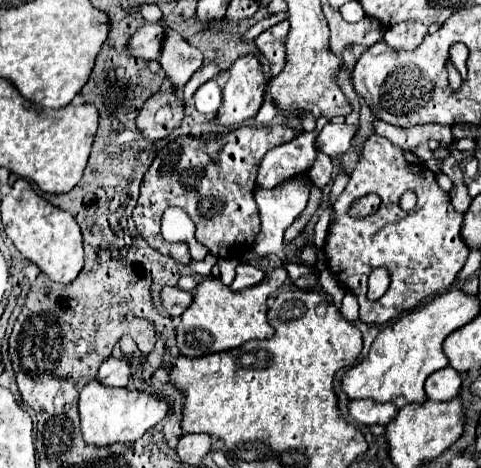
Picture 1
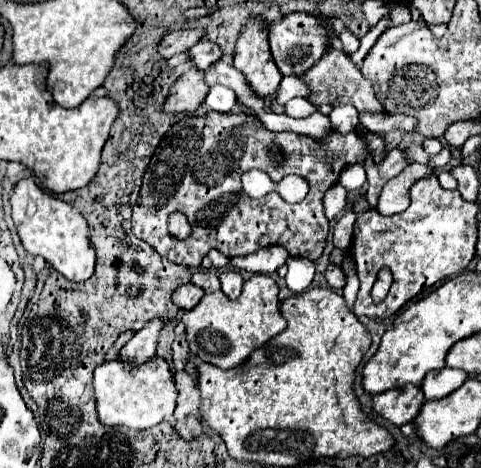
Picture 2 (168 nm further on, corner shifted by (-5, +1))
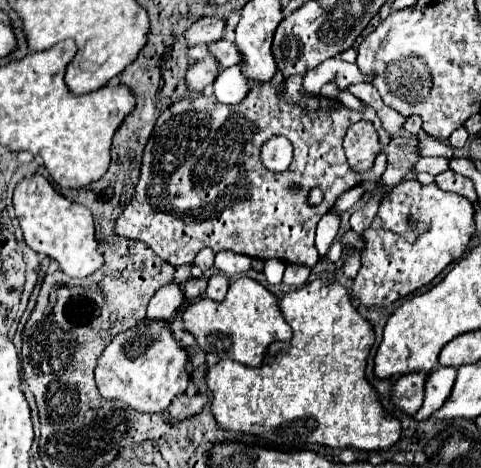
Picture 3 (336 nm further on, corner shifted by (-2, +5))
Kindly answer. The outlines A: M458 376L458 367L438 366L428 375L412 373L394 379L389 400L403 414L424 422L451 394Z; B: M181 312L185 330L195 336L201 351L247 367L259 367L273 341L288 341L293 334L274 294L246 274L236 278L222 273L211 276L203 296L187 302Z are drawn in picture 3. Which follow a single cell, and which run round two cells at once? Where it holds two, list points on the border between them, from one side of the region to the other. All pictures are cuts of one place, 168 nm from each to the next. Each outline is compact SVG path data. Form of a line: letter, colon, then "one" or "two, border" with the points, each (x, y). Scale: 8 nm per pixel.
A: two, border (428, 375), (423, 384), (423, 401), (412, 416)
B: two, border (231, 278), (222, 300), (209, 297), (201, 298)

